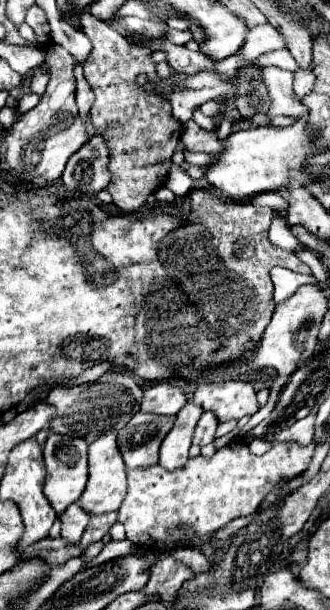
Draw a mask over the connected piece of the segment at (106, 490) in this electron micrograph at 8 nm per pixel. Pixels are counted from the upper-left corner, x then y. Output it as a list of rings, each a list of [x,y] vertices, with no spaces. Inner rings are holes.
[[[105,434],[99,436],[93,444],[89,444],[89,482],[79,498],[79,506],[89,512],[89,514],[105,514],[119,510],[121,502],[125,500],[127,494],[127,474],[125,474],[125,464],[121,458],[121,452],[115,442],[115,434]]]

